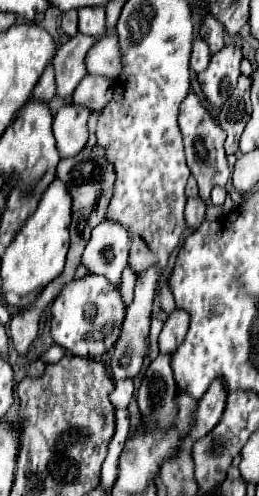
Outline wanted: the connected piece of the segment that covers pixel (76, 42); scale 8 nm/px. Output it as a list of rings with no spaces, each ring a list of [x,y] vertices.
[[[77,34],[67,44],[59,46],[59,50],[57,50],[55,58],[53,58],[57,96],[71,98],[73,90],[77,88],[77,84],[87,74],[85,58],[87,58],[87,52],[91,50],[91,46],[95,46],[97,40],[99,38]]]

